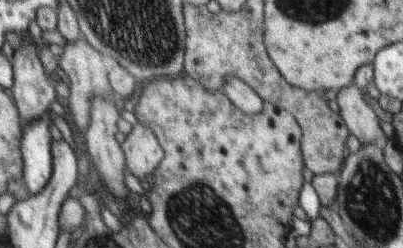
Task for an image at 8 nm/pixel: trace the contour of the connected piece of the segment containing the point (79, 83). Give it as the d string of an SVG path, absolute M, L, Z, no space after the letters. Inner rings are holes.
M78 36L76 39L68 39L68 44L64 47L64 52L59 58L59 71L69 78L70 94L67 99L68 109L71 111L76 128L83 132L88 126L88 116L90 116L90 98L100 96L106 98L111 95L111 88L108 84L108 72L102 63L100 53L94 50L86 38Z

